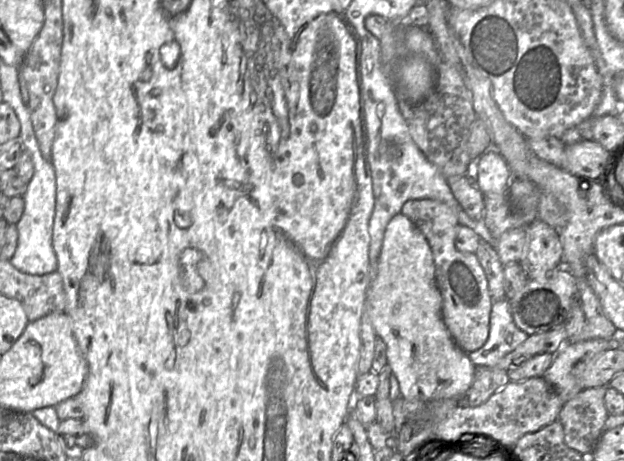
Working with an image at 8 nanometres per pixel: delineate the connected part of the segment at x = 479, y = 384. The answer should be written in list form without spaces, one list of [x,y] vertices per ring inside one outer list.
[[[477,367],[473,384],[465,395],[465,404],[477,407],[509,382],[506,370],[497,367]]]

